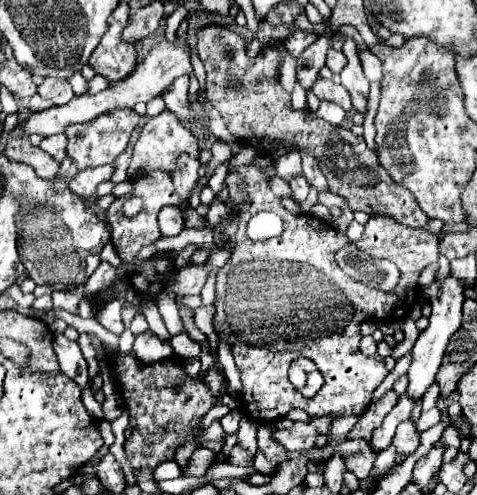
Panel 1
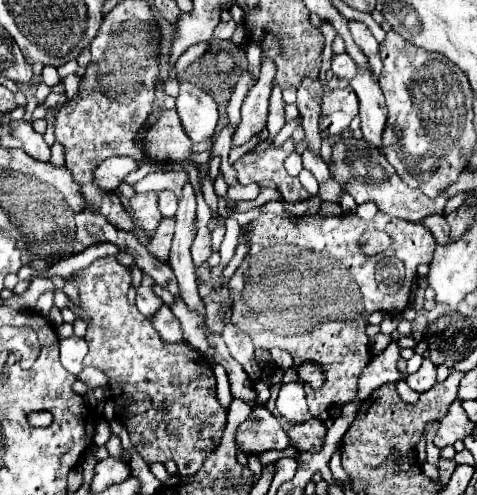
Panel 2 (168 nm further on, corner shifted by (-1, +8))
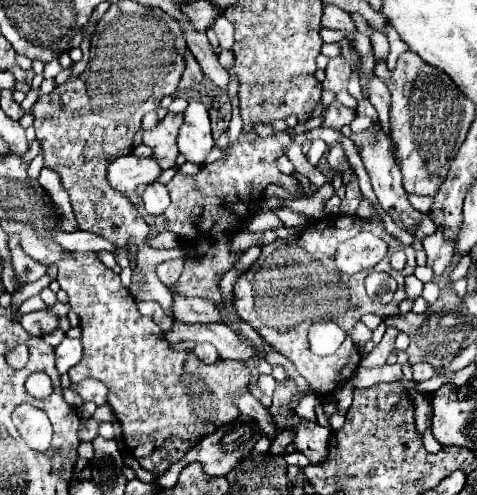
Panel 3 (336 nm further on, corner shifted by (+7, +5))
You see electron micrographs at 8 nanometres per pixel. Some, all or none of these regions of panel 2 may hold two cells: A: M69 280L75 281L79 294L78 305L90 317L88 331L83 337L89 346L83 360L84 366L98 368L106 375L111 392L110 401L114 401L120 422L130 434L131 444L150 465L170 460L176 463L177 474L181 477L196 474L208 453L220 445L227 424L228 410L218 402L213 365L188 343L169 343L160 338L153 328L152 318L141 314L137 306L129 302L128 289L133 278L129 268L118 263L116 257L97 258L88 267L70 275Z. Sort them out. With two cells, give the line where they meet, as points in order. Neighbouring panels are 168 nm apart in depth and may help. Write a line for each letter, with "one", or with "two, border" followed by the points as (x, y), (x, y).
A: one

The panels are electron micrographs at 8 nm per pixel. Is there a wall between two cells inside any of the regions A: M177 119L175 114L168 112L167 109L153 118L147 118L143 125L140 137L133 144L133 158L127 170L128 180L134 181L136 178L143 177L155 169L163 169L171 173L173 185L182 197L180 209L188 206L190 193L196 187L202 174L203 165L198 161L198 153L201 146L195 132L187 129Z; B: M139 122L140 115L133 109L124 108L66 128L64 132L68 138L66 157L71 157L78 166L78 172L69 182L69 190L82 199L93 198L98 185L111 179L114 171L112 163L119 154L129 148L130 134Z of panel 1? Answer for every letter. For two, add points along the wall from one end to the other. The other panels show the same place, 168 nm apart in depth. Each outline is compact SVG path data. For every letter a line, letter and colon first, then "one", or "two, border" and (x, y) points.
A: two, border (197, 158), (182, 152), (175, 159), (175, 165), (169, 172)
B: two, border (111, 164), (84, 167), (78, 171)

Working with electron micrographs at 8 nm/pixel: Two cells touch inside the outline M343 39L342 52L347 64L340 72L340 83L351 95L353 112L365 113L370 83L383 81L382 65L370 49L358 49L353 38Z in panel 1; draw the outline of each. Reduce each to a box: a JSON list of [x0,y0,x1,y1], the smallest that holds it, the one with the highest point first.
[[340,38,370,113],[358,49,383,83]]

